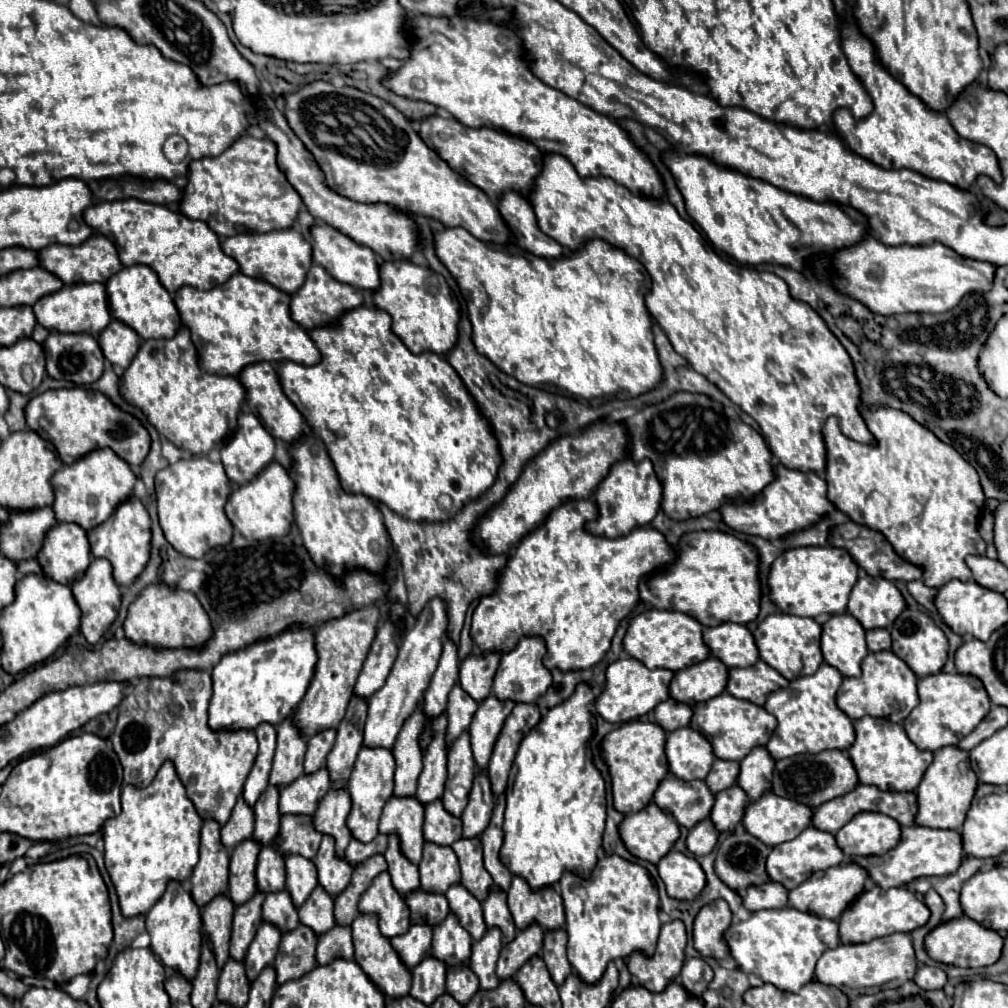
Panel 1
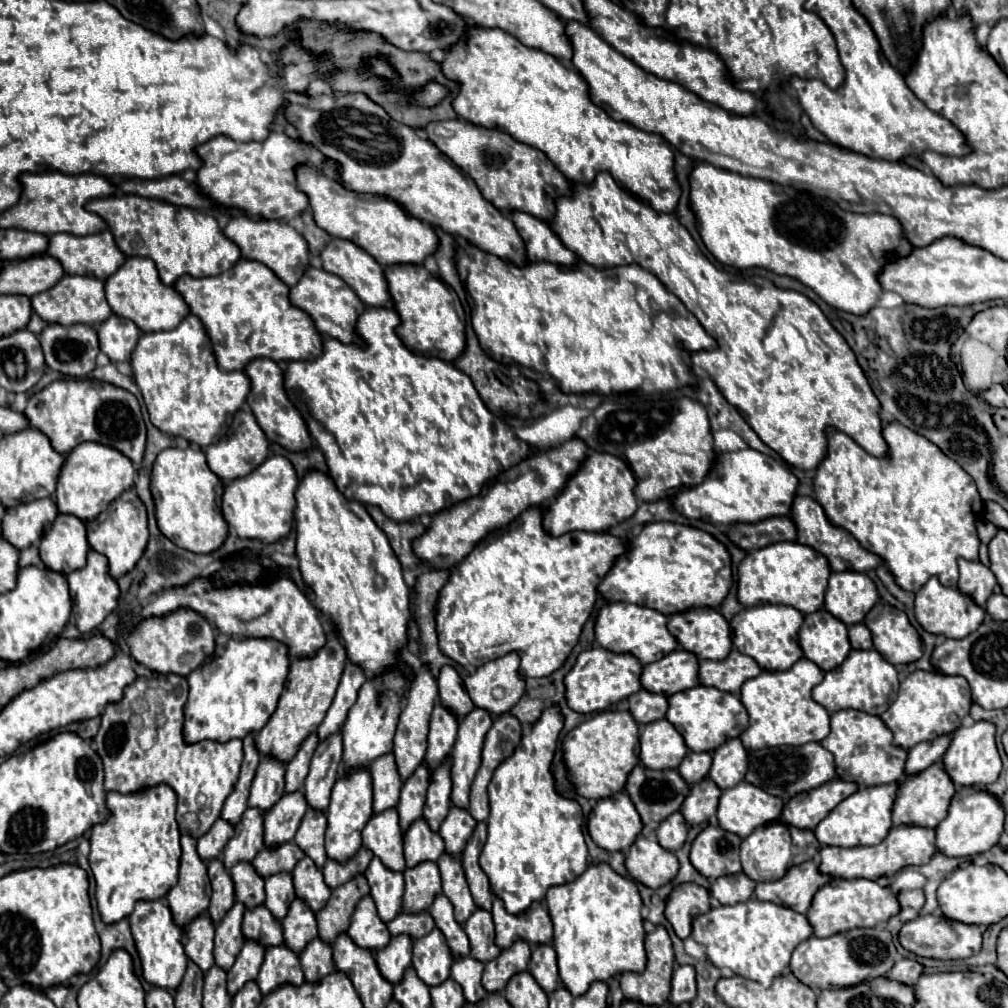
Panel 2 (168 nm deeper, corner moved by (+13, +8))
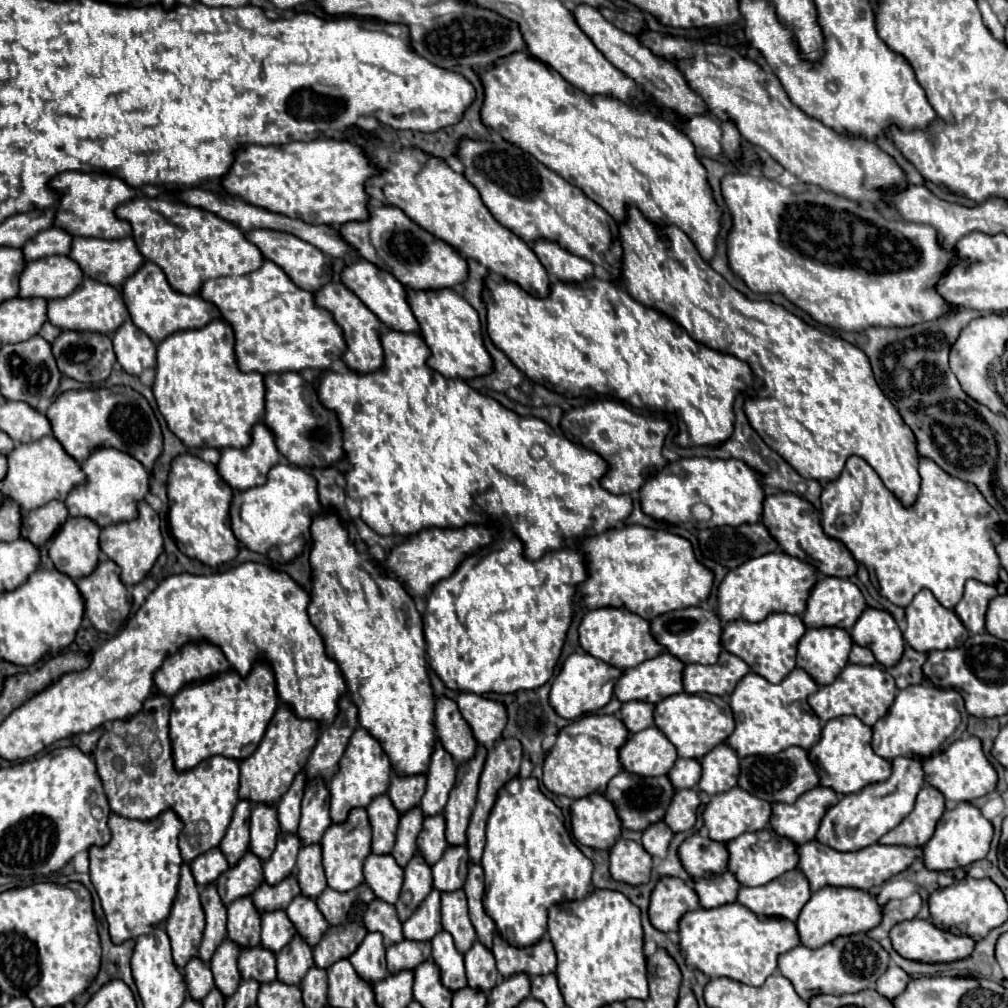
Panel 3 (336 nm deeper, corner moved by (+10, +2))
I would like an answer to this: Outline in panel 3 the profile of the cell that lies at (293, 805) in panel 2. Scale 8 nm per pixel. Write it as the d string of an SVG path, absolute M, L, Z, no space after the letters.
M294 834L278 836L274 854L270 856L270 860L264 862L264 880L268 880L268 884L278 884L280 880L284 880L284 876L290 876L294 872L294 864L296 864L300 846L302 844L298 836Z

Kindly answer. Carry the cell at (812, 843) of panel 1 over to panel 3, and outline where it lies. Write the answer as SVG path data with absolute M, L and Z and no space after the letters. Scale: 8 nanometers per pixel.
M764 828L758 832L750 832L750 834L742 834L736 840L730 840L726 844L728 850L728 872L732 872L736 876L736 880L742 886L762 886L772 882L774 878L782 876L788 870L794 870L798 864L798 856L796 856L796 846L784 838L774 834L772 828Z

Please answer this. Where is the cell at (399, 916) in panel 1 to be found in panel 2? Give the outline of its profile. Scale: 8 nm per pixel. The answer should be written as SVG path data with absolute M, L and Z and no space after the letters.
M365 896L355 906L355 912L351 916L351 926L347 934L353 938L353 942L361 948L379 950L391 940L391 934L387 930L387 924L381 922L373 898Z

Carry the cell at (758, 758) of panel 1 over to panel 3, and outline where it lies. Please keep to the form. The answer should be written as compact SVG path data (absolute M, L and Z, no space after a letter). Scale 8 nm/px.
M718 744L712 748L712 752L704 754L700 760L702 764L702 778L700 778L700 790L708 796L728 792L738 782L740 772L740 758L728 744Z

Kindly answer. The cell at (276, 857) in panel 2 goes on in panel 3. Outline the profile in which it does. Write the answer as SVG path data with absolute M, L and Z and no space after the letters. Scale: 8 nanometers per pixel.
M288 876L284 878L280 884L276 886L268 886L268 884L262 884L254 896L252 896L252 902L256 904L256 908L260 908L260 914L262 912L274 912L274 910L286 910L288 904L294 900L294 896L300 894L300 886L298 886L298 880L294 876Z

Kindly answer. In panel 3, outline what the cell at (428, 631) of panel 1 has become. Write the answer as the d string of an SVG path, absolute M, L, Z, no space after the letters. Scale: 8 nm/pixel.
M358 728L348 746L346 752L340 760L340 768L336 772L336 776L330 780L328 790L330 790L330 818L334 824L344 824L348 820L350 810L354 808L366 808L376 796L386 794L388 792L388 784L390 784L390 760L384 754L382 746L378 744L378 740L374 740L364 728Z

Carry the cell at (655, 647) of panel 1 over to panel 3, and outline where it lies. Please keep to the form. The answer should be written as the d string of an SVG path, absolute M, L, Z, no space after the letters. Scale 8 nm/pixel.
M596 608L586 612L578 626L578 638L584 652L620 670L634 668L644 660L656 658L664 652L664 648L652 638L650 624L634 612L628 612L626 608Z

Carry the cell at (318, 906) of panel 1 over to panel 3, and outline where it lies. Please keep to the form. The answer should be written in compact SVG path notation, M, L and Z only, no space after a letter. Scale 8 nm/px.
M296 936L290 944L286 944L276 954L278 980L284 980L284 984L300 986L302 978L306 976L308 968L312 968L312 966L314 966L312 948L306 942L302 942L300 936Z

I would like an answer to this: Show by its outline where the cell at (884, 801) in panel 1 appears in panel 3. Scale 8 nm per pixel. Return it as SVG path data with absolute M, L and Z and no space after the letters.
M816 786L804 792L794 804L772 804L770 826L778 836L792 840L792 844L806 844L814 840L822 816L836 802L838 796L830 788Z

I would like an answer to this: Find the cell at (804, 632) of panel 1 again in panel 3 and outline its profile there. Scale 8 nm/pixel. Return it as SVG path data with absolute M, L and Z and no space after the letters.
M776 612L762 622L736 620L736 622L724 624L720 644L724 650L742 658L752 672L764 676L768 682L778 684L796 666L796 646L798 646L798 640L804 636L804 632L806 632L806 626L796 614Z

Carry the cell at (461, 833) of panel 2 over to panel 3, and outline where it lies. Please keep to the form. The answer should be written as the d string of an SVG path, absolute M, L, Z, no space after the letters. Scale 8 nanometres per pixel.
M448 846L444 856L432 866L434 888L438 892L454 892L464 886L468 872L468 852L466 846Z

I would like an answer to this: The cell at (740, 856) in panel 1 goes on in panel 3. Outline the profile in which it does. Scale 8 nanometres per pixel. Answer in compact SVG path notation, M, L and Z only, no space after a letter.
M692 834L678 846L678 856L690 878L704 878L710 874L726 872L728 852L720 842L704 834Z

